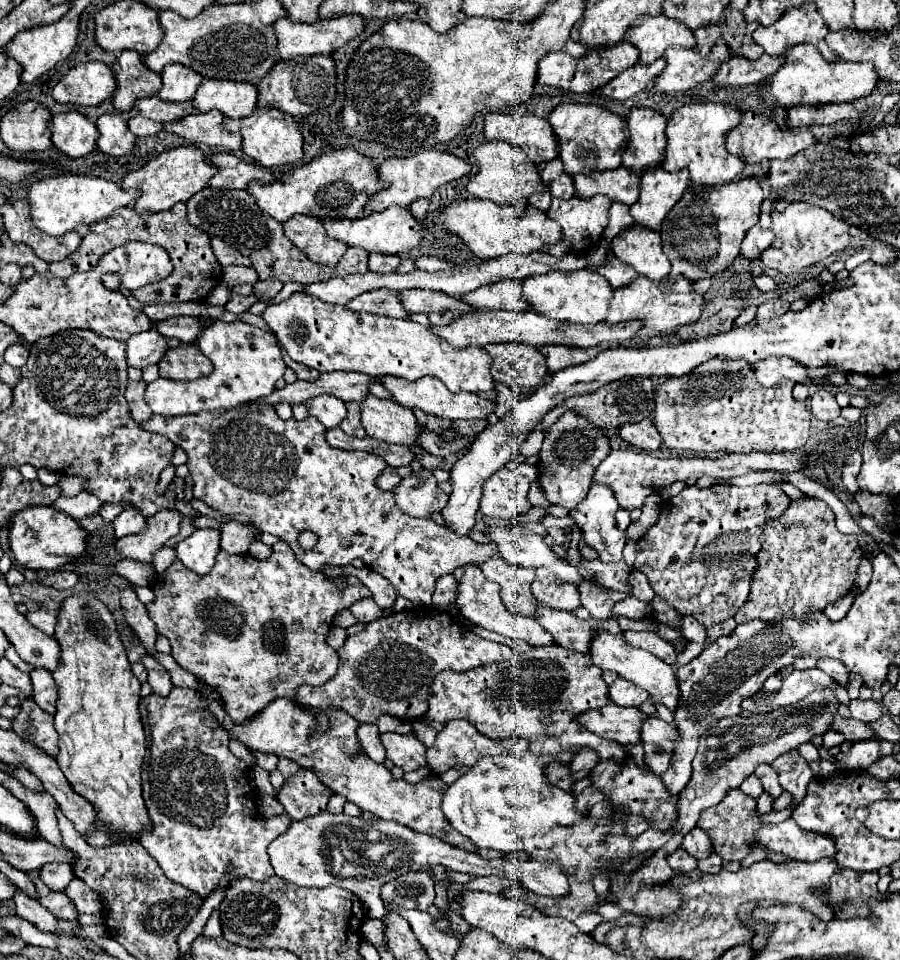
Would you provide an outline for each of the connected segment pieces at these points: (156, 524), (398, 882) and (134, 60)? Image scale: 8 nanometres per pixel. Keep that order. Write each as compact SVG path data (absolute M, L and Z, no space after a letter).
M159 511L159 515L149 517L143 535L131 535L115 539L115 549L121 557L151 563L153 555L165 547L165 543L179 533L179 523L183 515L179 511Z
M427 871L405 873L381 887L381 899L403 909L427 911L435 901L435 879Z
M123 51L113 63L113 73L117 81L113 105L117 111L131 111L137 99L159 93L161 75L147 69L137 51Z

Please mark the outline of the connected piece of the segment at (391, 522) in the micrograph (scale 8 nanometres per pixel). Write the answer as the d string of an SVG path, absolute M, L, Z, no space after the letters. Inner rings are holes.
M243 405L231 411L201 411L179 419L163 419L153 415L141 425L185 449L195 499L205 501L223 515L247 515L259 531L283 539L293 549L295 557L311 571L323 573L327 565L347 567L353 559L363 559L367 567L387 577L401 597L409 599L413 605L431 607L435 581L441 575L453 573L465 563L485 563L499 557L495 543L475 543L471 537L437 525L433 519L411 519L409 515L403 515L395 503L395 491L383 491L375 483L387 463L379 455L367 451L345 451L331 447L325 439L327 429L315 417L307 417L303 421L283 421L277 417L273 407L255 409L255 405ZM303 529L309 529L319 537L311 551L303 551L297 545L297 535Z

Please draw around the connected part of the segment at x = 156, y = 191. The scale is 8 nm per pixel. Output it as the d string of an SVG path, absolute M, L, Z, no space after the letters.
M185 145L161 153L157 159L149 161L139 171L133 171L127 177L123 177L123 189L135 187L141 191L133 205L135 213L159 213L171 209L179 201L189 201L197 191L201 191L207 185L211 175L215 175L215 167L211 167L205 161L205 155L197 147Z

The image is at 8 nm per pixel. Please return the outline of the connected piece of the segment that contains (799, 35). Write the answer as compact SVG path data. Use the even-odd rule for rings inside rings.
M807 3L803 7L789 7L783 17L769 27L759 25L753 39L769 55L781 55L783 47L791 43L811 43L821 51L825 61L837 61L837 55L823 41L827 31L829 29L817 13L815 3Z

